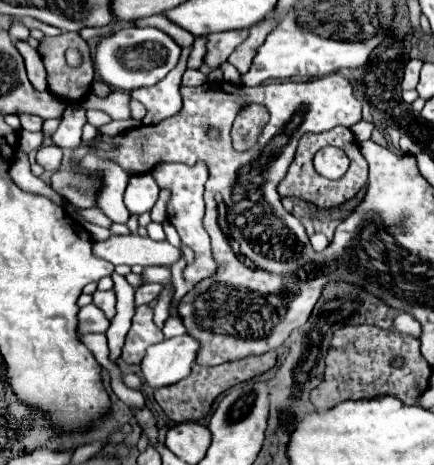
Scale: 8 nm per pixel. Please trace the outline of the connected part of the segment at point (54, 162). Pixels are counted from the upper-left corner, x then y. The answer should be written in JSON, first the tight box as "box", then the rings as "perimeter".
{"box":[36,148,62,172],"perimeter":[[[40,148],[36,154],[36,162],[50,172],[56,172],[60,168],[62,160],[62,150],[60,148]]]}

